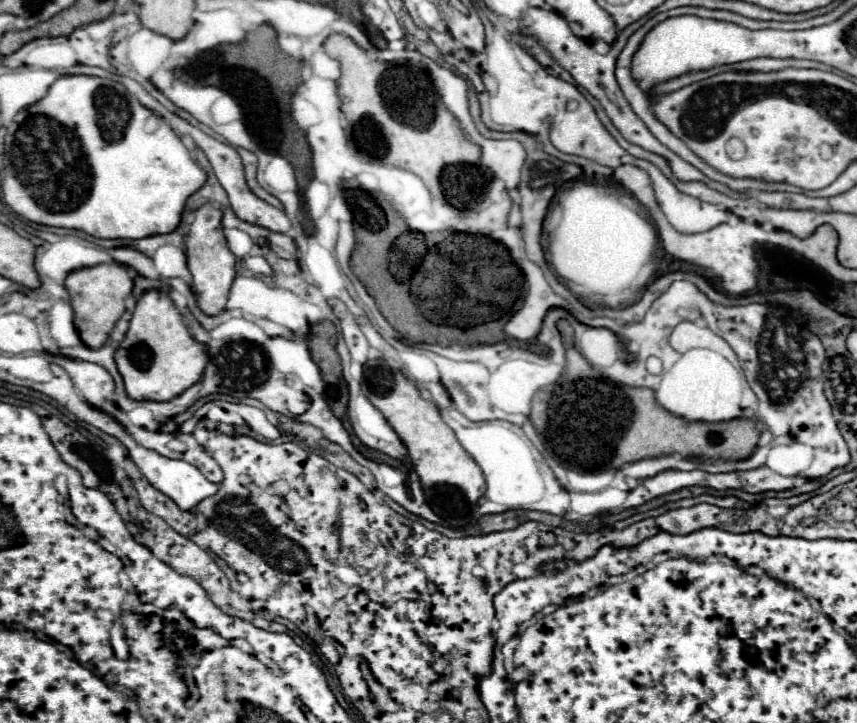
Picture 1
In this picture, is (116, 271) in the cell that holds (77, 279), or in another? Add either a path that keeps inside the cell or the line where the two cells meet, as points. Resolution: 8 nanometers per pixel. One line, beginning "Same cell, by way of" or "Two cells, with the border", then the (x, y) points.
Same cell, by way of (96, 273)

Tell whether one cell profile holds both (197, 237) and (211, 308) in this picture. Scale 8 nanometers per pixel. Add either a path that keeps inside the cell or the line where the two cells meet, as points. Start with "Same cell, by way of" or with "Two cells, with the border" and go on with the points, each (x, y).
Same cell, by way of (206, 272)

